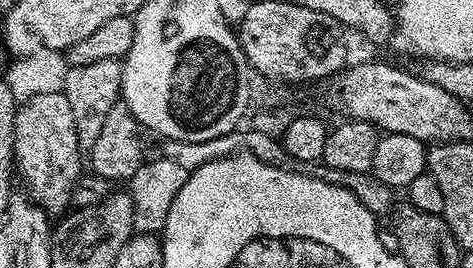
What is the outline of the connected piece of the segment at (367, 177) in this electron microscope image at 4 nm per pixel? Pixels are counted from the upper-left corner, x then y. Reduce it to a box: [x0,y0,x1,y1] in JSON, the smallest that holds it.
[160,127,396,218]

